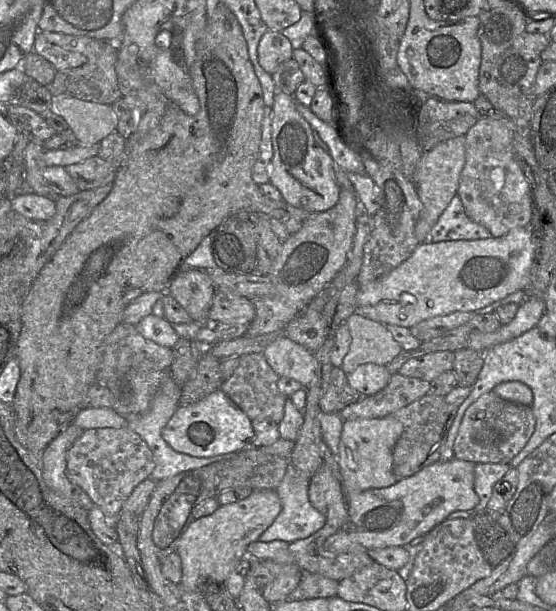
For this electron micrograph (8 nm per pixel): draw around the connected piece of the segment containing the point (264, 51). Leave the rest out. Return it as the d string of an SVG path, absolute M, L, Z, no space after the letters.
M268 30L258 45L258 60L262 68L272 75L285 61L292 59L293 46L281 32Z

